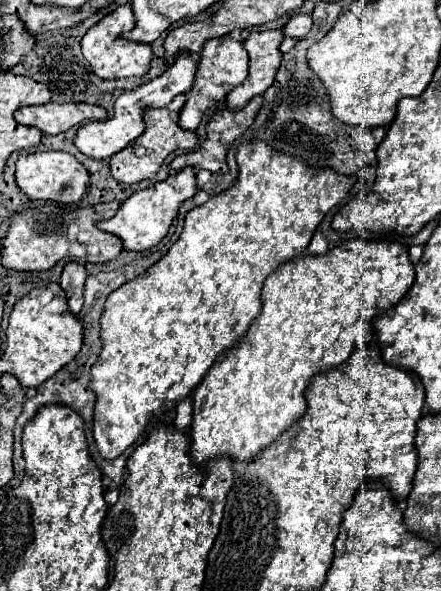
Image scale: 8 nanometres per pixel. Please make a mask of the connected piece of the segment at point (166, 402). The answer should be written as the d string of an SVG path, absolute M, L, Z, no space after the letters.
M257 141L257 143L243 143L239 147L239 151L237 151L237 165L239 165L239 175L237 175L237 181L235 181L235 189L231 187L231 189L227 189L227 191L223 191L219 195L213 195L205 205L191 209L185 215L183 233L173 243L173 247L153 267L149 267L139 277L127 281L125 285L121 285L119 289L115 289L107 297L103 315L99 319L103 349L101 349L95 365L91 367L91 381L89 381L89 387L95 393L95 397L97 397L95 413L93 413L93 437L95 437L97 449L99 449L103 459L117 459L127 447L131 447L139 439L139 435L147 429L147 425L151 421L155 421L163 413L167 413L173 407L177 407L183 399L187 399L193 393L193 389L203 381L203 377L207 375L211 365L219 361L221 355L227 355L231 349L237 347L239 339L247 333L251 321L261 311L261 305L263 305L261 303L263 281L271 273L275 273L281 265L285 265L289 261L295 261L297 257L303 257L303 253L305 253L313 233L317 231L317 225L323 221L323 217L329 213L331 207L335 207L337 203L343 201L343 197L346 197L357 180L354 175L352 177L351 175L339 175L335 171L331 171L331 169L311 169L311 167L303 165L301 161L295 161L293 157L287 157L287 155L271 151L267 147L267 143L261 143L261 141Z

